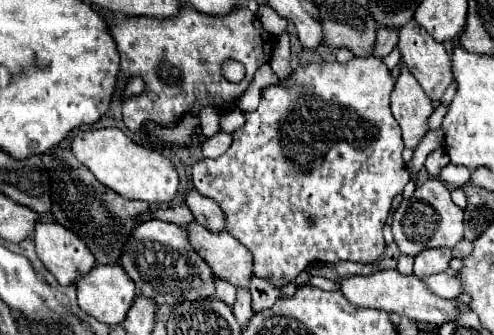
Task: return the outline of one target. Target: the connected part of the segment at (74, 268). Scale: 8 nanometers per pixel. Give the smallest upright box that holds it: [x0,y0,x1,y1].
[34,221,96,285]

